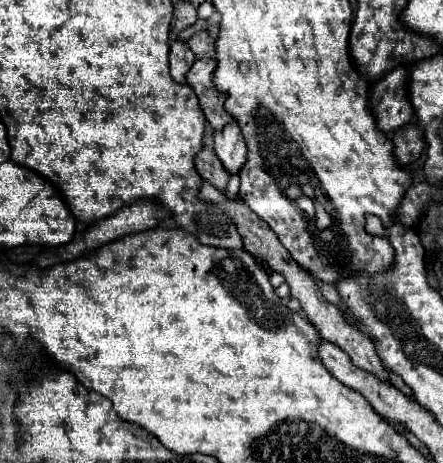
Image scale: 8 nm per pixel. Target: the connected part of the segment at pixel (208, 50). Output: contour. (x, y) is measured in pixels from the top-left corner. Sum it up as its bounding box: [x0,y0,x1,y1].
[190,32,214,58]

